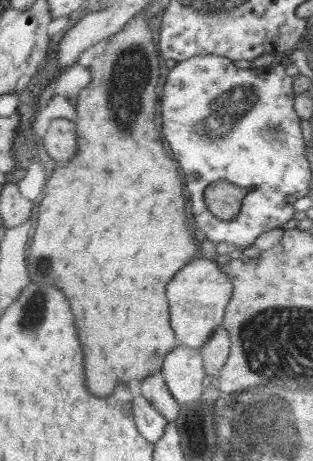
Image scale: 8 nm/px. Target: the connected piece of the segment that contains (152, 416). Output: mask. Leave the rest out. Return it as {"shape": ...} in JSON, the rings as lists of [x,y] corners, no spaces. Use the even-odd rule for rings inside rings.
{"shape":[[[144,396],[133,398],[132,402],[134,402],[132,410],[134,410],[134,422],[138,432],[151,443],[160,440],[168,423],[167,420]]]}

